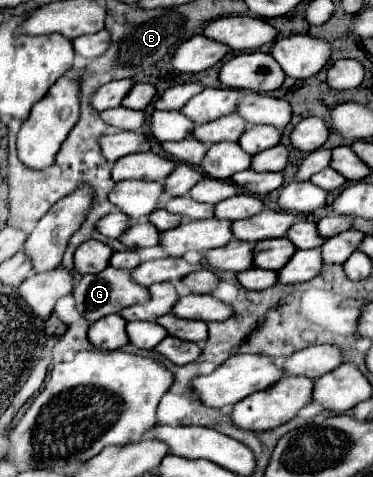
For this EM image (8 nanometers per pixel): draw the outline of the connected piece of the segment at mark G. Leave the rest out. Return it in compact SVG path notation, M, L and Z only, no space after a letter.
M107 267L107 269L103 269L101 273L83 275L81 281L79 281L79 283L75 285L75 289L73 289L73 297L75 297L75 303L77 303L77 311L79 311L89 323L95 323L95 321L99 321L99 319L105 317L105 315L119 313L119 311L125 309L125 307L131 307L131 305L149 301L149 291L147 291L147 287L135 283L129 271L125 271L125 269L115 269L115 267Z

